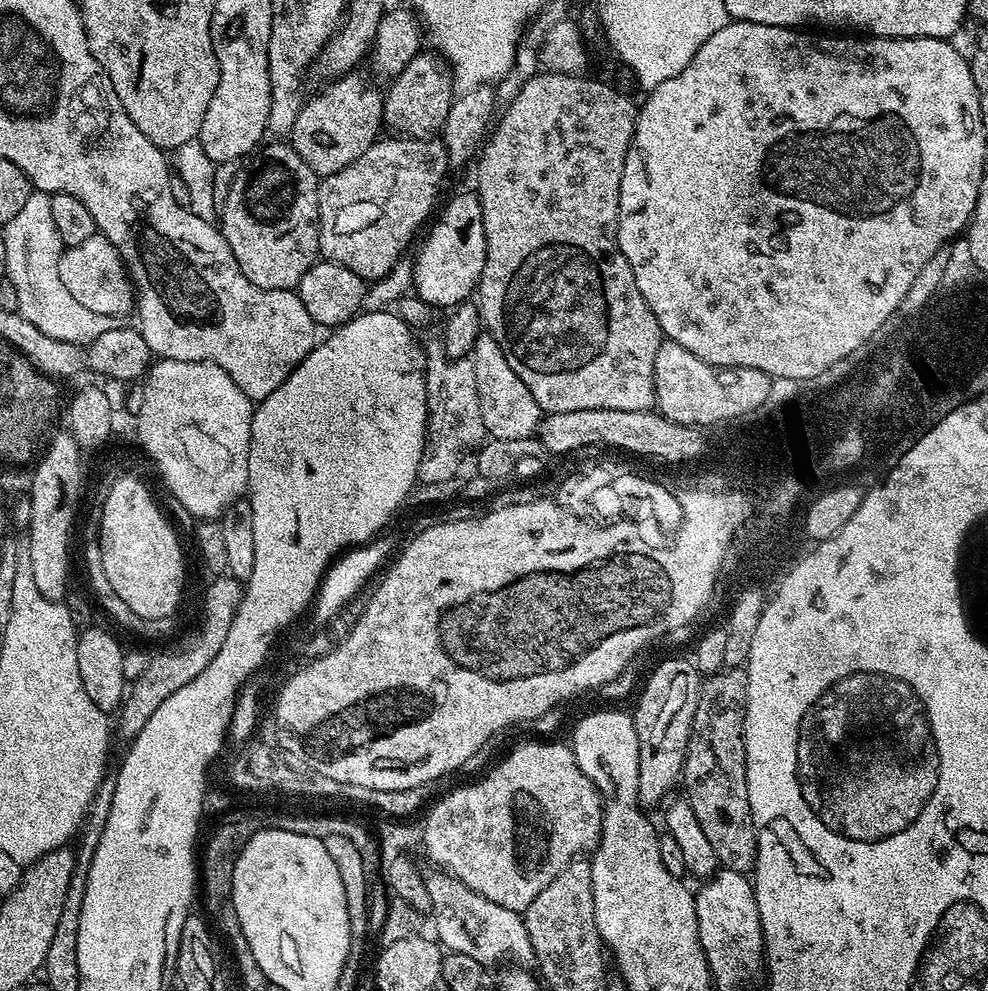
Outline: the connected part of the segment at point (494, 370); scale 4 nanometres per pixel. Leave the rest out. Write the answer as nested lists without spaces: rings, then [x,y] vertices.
[[[481,334],[470,357],[474,366],[474,378],[477,379],[482,422],[487,435],[493,440],[535,437],[542,421],[540,407],[538,402],[534,402],[534,394],[526,390],[526,382],[522,382],[522,378],[518,378],[518,374],[510,370],[510,362],[506,362],[502,346],[498,346],[492,336]]]

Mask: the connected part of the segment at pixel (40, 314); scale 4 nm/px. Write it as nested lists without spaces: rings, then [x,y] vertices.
[[[33,191],[32,196],[26,198],[26,206],[22,206],[22,211],[15,218],[10,218],[8,224],[3,225],[2,238],[6,242],[6,279],[12,282],[17,290],[19,313],[31,324],[38,326],[42,334],[73,346],[88,346],[114,326],[113,317],[94,314],[94,310],[86,310],[86,306],[80,305],[72,297],[70,290],[62,286],[62,278],[58,278],[62,245],[58,230],[54,230],[54,218],[50,215],[49,193]]]

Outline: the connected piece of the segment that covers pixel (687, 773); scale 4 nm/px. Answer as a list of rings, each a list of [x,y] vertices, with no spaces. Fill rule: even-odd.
[[[724,668],[709,675],[701,683],[696,713],[688,739],[688,749],[682,773],[683,795],[698,817],[698,826],[706,833],[706,839],[714,849],[721,865],[735,872],[751,873],[756,867],[756,827],[750,810],[750,794],[746,790],[746,746],[744,745],[744,723],[748,705],[748,674],[744,668]]]

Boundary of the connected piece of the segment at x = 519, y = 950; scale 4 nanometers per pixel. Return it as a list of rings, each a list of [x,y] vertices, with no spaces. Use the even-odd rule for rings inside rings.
[[[425,875],[424,881],[426,890],[430,890],[430,920],[436,923],[435,939],[448,952],[470,954],[470,958],[482,962],[485,966],[493,966],[492,964],[506,959],[507,956],[512,959],[509,961],[520,966],[527,965],[533,959],[530,934],[526,934],[521,913],[506,910],[506,906],[498,906],[490,902],[490,898],[482,898],[482,894],[463,884],[457,876],[439,875]]]

